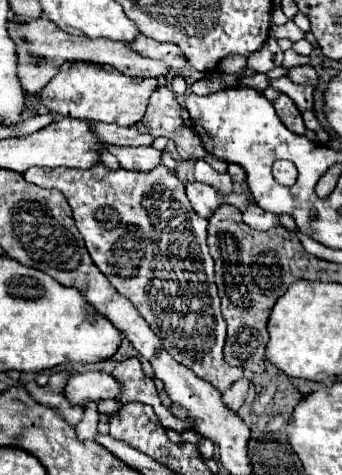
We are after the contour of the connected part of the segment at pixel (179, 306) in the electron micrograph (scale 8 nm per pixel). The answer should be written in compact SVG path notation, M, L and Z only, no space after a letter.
M97 162L95 166L87 168L87 170L79 170L79 168L39 168L39 166L31 166L25 174L27 182L33 182L41 188L57 188L65 194L71 210L73 210L73 220L85 240L85 246L95 262L95 266L105 274L105 278L115 286L115 290L119 294L123 294L137 310L139 314L147 320L147 324L151 326L151 330L161 338L163 348L179 362L185 364L187 368L191 368L199 378L211 382L219 392L225 392L235 380L243 378L243 370L239 368L229 368L223 360L223 344L225 344L225 322L219 310L219 296L217 296L217 286L215 286L215 276L213 276L213 268L211 268L211 254L209 252L197 252L197 240L187 240L187 196L185 196L185 188L183 182L177 178L175 172L171 172L169 168L165 168L163 164L159 164L155 170L149 172L133 172L133 170L109 170L103 162Z

